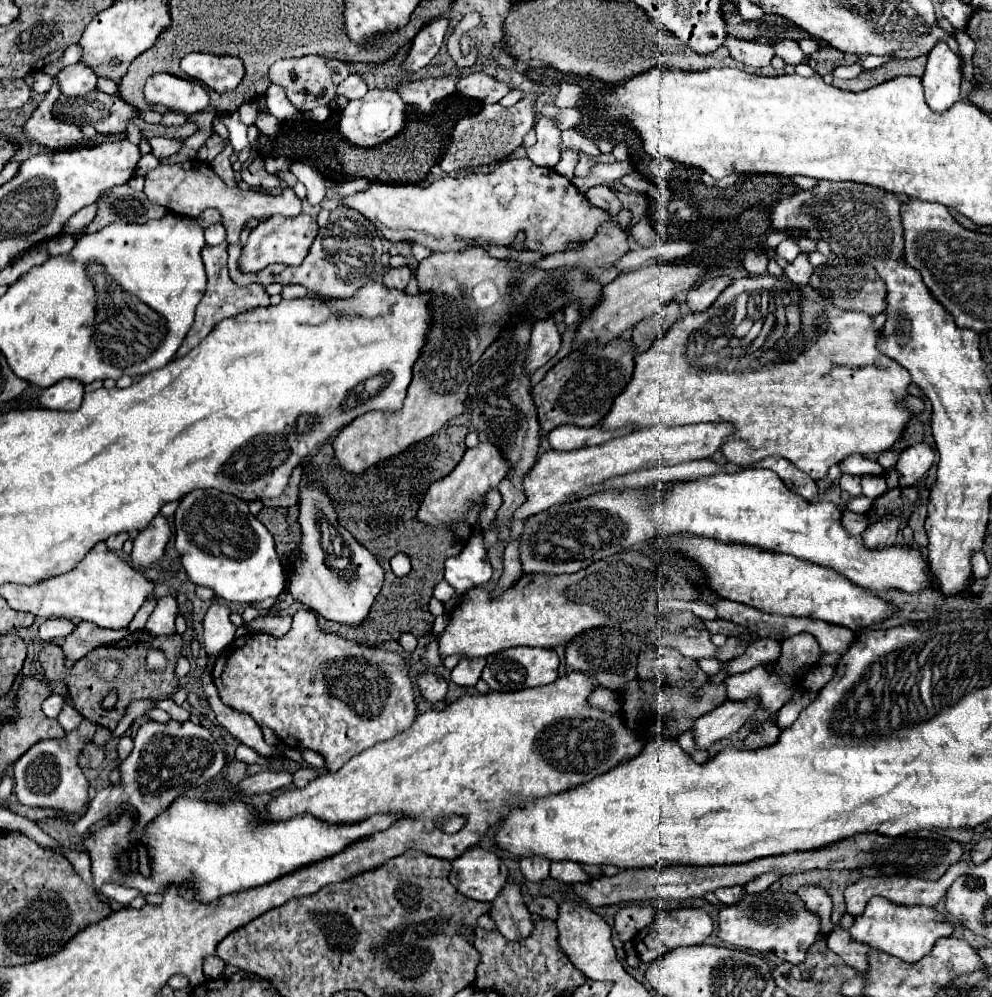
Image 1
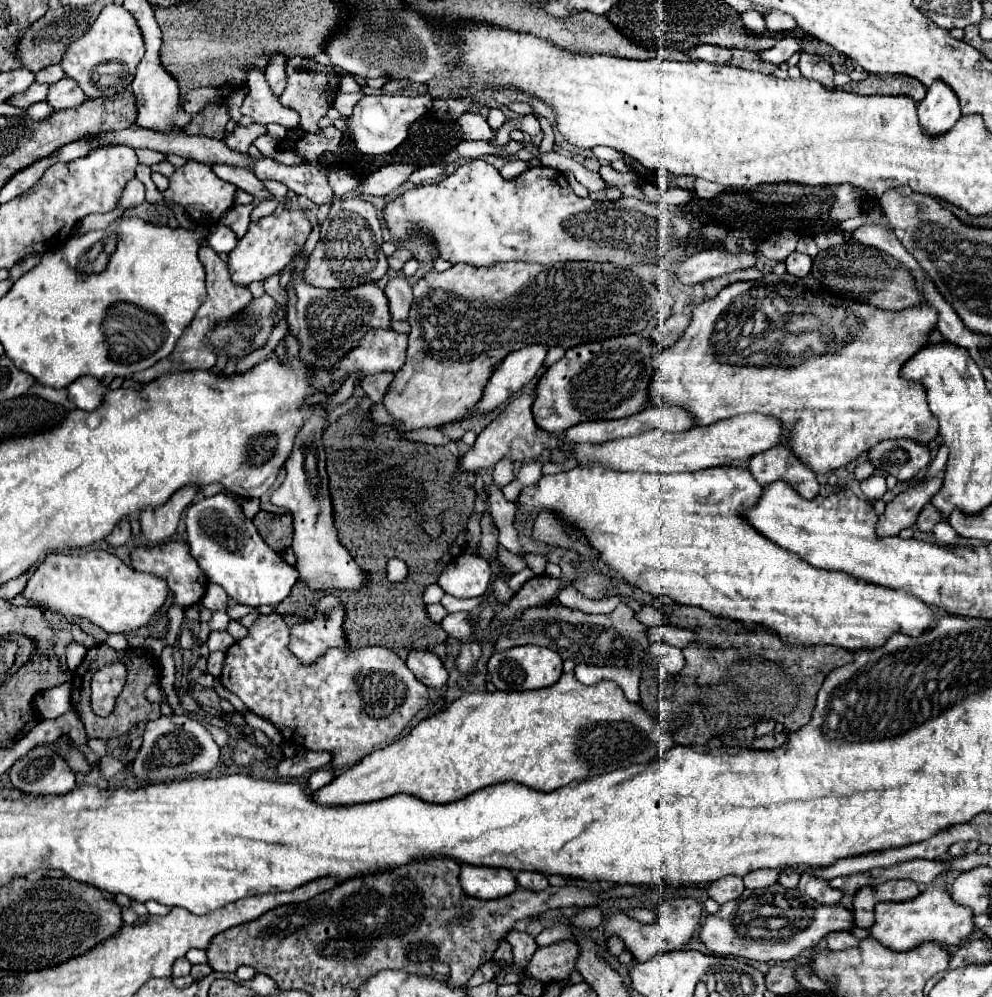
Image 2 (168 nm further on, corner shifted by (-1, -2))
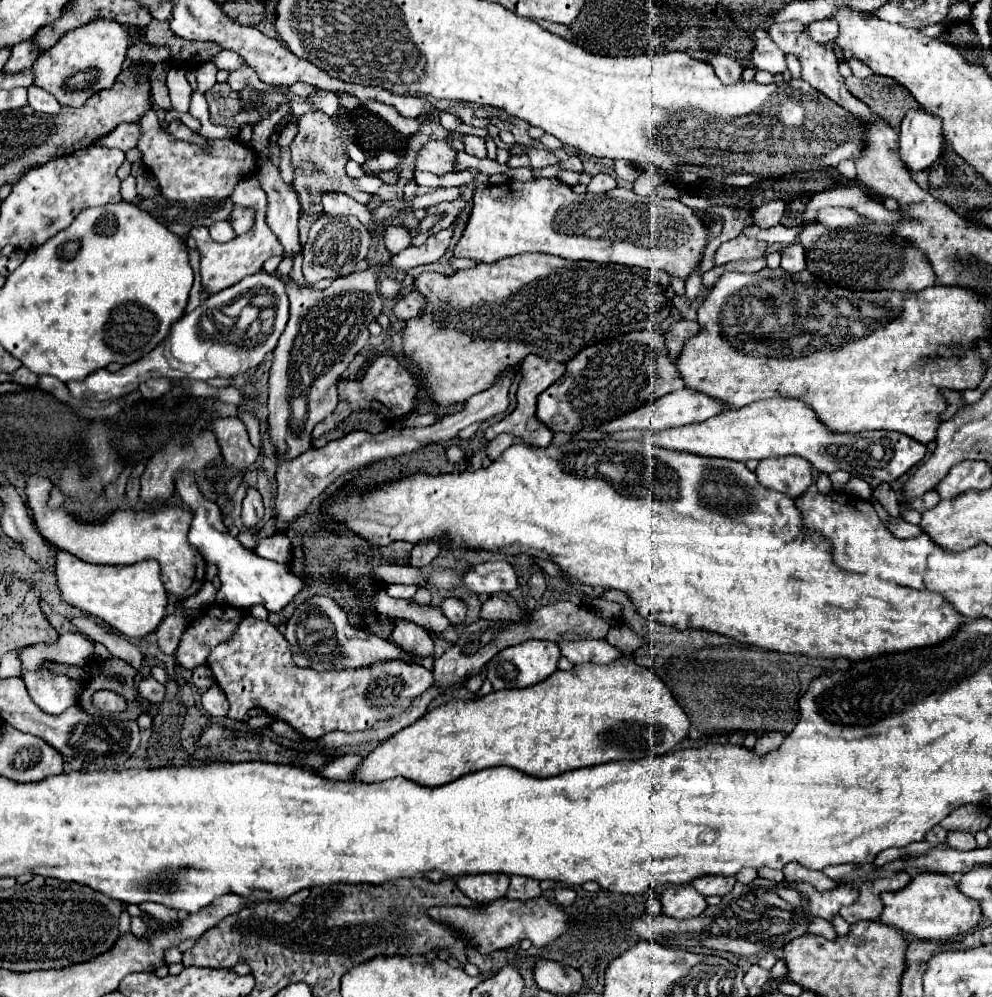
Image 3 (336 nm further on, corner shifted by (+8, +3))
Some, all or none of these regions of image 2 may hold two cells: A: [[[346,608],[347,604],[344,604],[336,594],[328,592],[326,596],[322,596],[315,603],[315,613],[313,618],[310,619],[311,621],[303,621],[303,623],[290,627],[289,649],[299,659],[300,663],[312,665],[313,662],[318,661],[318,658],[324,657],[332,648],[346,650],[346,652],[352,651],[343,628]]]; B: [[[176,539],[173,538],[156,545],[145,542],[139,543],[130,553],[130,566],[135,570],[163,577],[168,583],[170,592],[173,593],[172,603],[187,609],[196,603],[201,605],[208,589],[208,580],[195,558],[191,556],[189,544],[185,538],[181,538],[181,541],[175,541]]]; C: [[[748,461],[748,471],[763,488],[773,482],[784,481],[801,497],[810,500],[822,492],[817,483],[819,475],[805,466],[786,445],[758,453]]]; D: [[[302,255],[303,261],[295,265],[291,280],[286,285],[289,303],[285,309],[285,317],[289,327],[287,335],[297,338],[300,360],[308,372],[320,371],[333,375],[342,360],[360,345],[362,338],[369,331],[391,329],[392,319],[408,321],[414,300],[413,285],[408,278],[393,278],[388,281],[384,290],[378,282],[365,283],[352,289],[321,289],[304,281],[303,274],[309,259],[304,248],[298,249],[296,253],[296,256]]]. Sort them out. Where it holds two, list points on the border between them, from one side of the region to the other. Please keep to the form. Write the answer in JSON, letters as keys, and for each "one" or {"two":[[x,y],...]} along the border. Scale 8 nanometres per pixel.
{"A":"one","B":"one","C":"one","D":{"two":[[384,290],[389,315],[392,318]]}}

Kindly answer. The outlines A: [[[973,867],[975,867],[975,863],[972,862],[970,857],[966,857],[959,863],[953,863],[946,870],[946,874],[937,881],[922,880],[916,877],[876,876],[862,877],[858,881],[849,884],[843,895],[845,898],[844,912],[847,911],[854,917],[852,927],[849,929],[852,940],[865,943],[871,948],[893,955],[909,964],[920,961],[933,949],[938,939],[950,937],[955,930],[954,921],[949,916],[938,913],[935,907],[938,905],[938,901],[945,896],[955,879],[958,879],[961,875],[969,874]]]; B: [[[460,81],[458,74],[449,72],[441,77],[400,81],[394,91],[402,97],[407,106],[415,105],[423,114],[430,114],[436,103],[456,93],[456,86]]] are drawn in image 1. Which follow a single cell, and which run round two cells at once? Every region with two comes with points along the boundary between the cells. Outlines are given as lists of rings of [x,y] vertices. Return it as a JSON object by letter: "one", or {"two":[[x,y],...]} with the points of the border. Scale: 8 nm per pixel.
{"A":{"two":[[934,909],[921,904],[897,904],[883,896],[874,895],[864,909],[854,917]]},"B":"one"}

